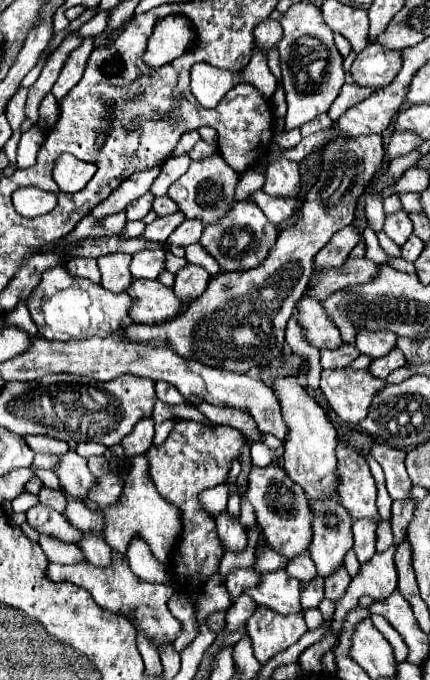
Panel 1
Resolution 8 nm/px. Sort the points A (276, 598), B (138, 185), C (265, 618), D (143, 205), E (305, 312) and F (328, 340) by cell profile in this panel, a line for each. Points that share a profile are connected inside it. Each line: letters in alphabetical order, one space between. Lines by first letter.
A
B
C
D
E F

